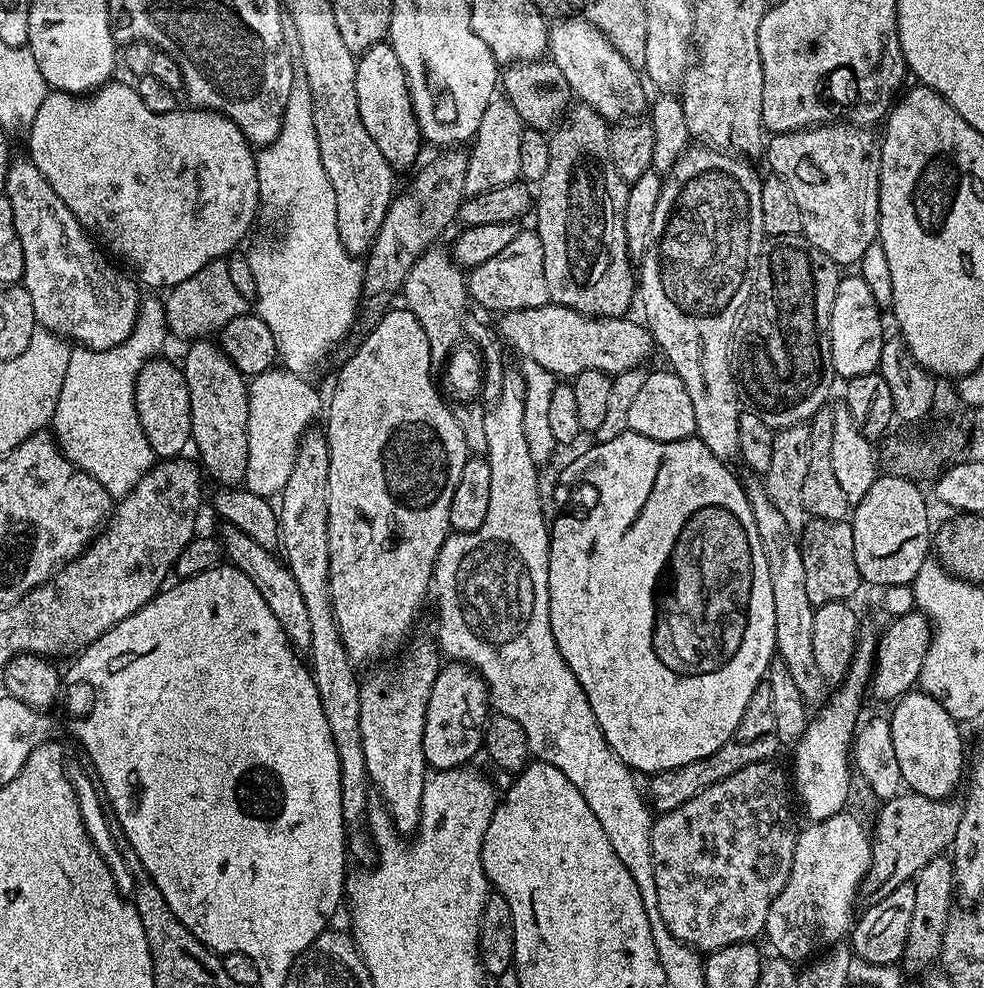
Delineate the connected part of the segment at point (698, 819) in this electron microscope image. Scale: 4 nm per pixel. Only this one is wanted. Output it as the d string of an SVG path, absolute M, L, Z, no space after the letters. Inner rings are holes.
M772 760L754 762L734 774L730 778L722 778L722 782L714 782L702 794L694 794L690 802L682 802L669 812L661 812L652 822L652 861L654 862L654 886L658 894L658 914L662 914L662 920L683 944L689 944L701 954L709 954L718 949L731 944L742 943L744 941L755 941L756 935L759 937L766 926L766 914L770 914L770 906L778 894L782 894L782 886L786 886L786 878L790 878L790 866L794 862L794 846L798 835L798 823L792 817L792 804L788 801L790 796L790 776L784 772Z

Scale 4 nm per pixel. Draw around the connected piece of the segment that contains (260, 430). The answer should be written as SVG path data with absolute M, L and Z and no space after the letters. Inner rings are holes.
M273 366L268 369L268 371L258 374L257 376L251 377L250 380L250 395L248 398L248 469L244 475L244 484L246 485L247 491L258 494L259 496L266 496L269 498L279 497L280 493L284 491L286 482L290 479L290 470L294 470L294 458L298 454L298 446L300 445L300 437L304 435L305 432L309 431L313 427L312 419L316 415L321 415L322 412L322 396L315 392L314 389L308 385L309 381L303 376L294 374L288 371L287 368L283 366Z

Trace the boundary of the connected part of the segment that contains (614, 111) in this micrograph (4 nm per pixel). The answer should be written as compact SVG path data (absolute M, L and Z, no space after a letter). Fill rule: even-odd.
M581 16L557 19L548 30L548 51L552 64L566 74L573 97L588 108L593 108L609 122L632 122L645 115L650 95L644 89L641 73L588 20Z

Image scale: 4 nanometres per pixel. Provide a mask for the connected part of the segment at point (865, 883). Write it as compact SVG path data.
M911 790L883 801L879 805L880 814L876 818L876 829L871 829L872 861L868 873L860 884L859 895L865 901L875 902L886 898L890 890L909 883L930 862L930 858L943 856L958 834L958 822L962 818L962 807L955 799L935 800Z

